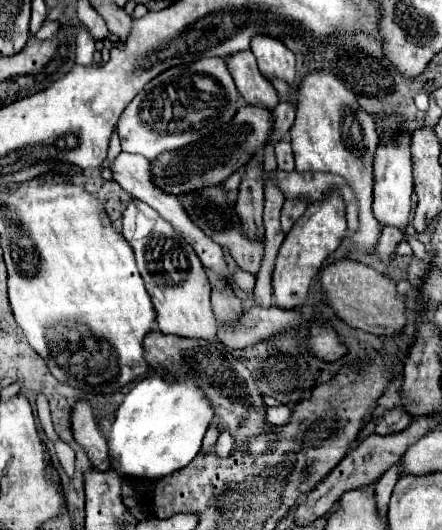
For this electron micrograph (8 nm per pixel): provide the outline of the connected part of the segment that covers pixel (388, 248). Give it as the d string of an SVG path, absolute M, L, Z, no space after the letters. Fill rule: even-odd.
M382 228L382 236L380 236L380 242L378 242L378 256L390 264L390 256L396 248L396 228Z

